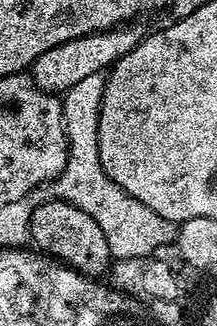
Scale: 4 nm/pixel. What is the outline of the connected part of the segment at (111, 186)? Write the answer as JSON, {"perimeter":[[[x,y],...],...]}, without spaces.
{"perimeter":[[[103,73],[88,75],[81,79],[69,92],[62,94],[63,122],[67,132],[67,162],[59,172],[59,176],[50,182],[50,196],[57,201],[73,203],[73,207],[81,207],[85,215],[91,216],[105,231],[105,240],[109,243],[112,258],[150,257],[158,254],[167,244],[177,237],[176,222],[165,219],[153,211],[153,207],[145,207],[133,195],[129,195],[120,185],[113,183],[101,167],[99,154],[99,116],[101,115],[101,99],[105,95],[106,76]]]}

